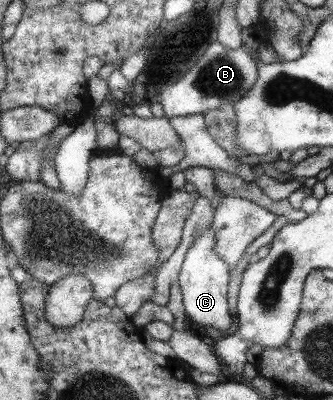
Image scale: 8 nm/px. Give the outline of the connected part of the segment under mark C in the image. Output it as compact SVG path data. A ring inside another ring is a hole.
M212 225L200 233L192 247L188 249L178 275L178 283L182 289L185 315L194 323L197 330L208 330L210 333L219 334L227 332L232 325L232 315L228 310L228 281L231 268L226 260L214 251L216 235Z

